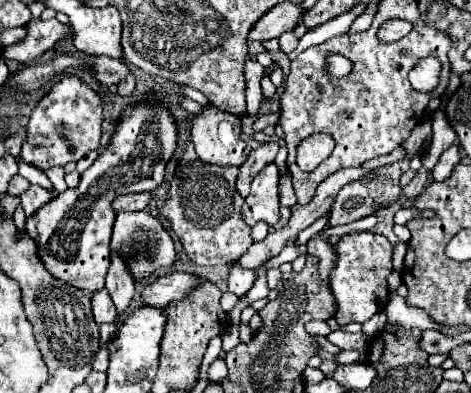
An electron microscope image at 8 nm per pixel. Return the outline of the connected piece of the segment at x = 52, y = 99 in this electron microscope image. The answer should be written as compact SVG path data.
M63 77L33 109L31 121L27 125L27 141L21 149L21 159L41 171L79 161L87 151L99 149L101 121L103 115L99 95L77 77Z

